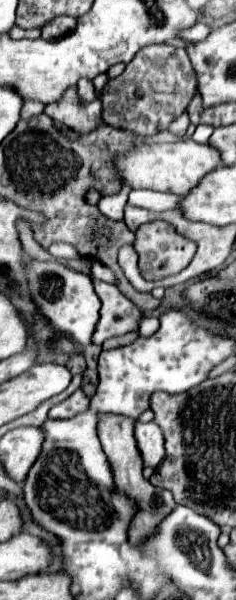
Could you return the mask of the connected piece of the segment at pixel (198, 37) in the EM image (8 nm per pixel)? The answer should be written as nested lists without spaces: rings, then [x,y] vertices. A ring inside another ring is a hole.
[[[197,22],[187,34],[183,34],[183,40],[195,40],[195,42],[201,42],[201,40],[205,40],[205,38],[209,36],[209,32],[211,32],[211,28],[209,28],[207,24]]]

